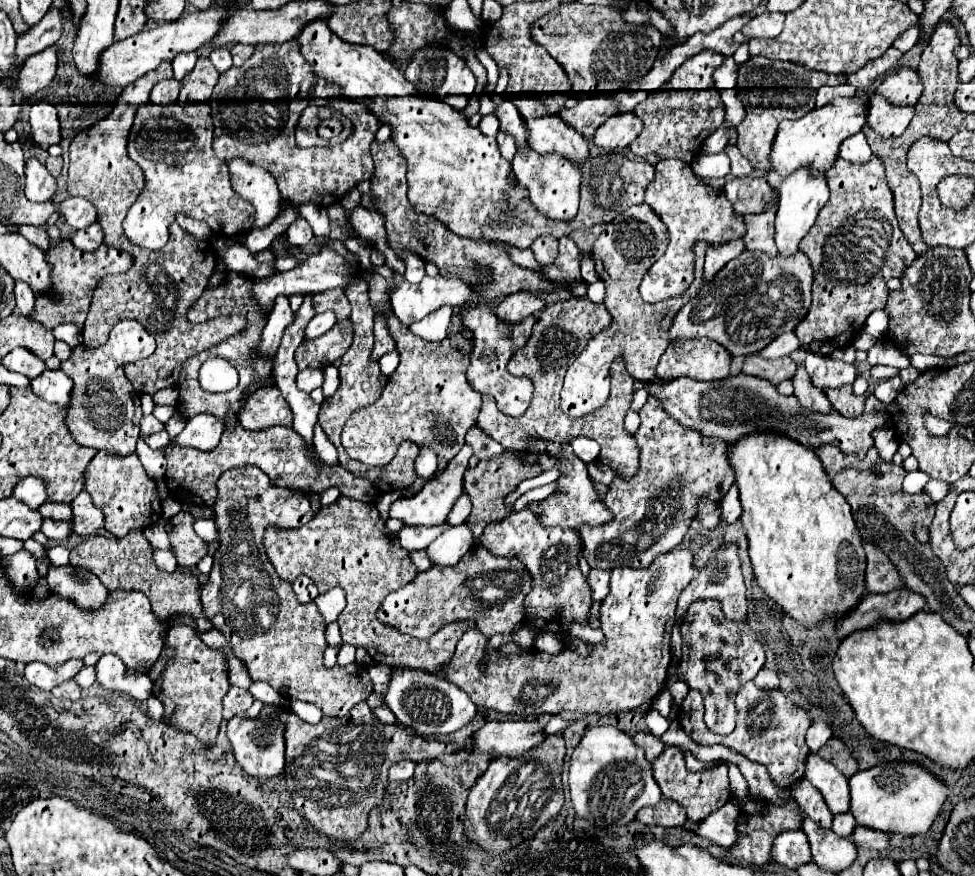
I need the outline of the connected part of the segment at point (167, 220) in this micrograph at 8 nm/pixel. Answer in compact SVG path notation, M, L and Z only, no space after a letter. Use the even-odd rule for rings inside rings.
M143 104L129 132L129 158L141 166L145 186L127 212L123 230L131 244L145 250L161 250L169 240L169 226L179 214L203 220L217 236L247 234L255 208L239 198L229 182L229 168L211 152L213 122L207 104Z

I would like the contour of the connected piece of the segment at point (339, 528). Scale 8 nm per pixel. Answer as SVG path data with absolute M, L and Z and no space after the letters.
M341 496L333 504L323 506L303 528L295 528L291 532L267 528L265 548L269 560L275 562L279 576L285 580L293 582L299 574L305 574L315 582L319 594L329 592L333 586L341 586L345 590L349 614L341 614L337 620L343 642L363 646L375 662L437 672L451 660L459 636L463 636L467 628L475 626L471 620L457 621L443 626L427 640L407 636L389 626L377 626L377 604L381 604L389 592L411 582L417 568L409 562L409 552L399 544L397 534L393 534L385 526L385 520L381 520L375 504Z

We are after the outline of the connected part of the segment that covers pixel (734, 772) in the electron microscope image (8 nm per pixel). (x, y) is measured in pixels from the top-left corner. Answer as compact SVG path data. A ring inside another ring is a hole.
M723 761L723 763L725 763L730 769L730 785L733 790L733 794L739 799L748 797L748 785L739 768L737 768L735 764L731 764L727 761Z

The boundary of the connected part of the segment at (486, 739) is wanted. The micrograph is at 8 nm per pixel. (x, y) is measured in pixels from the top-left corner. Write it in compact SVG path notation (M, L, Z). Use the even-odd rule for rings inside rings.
M507 720L507 722L485 722L473 736L473 754L499 756L523 756L527 750L543 742L543 726L529 720Z

